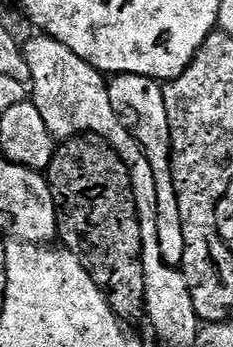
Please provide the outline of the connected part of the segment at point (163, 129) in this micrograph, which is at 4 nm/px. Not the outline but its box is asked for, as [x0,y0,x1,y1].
[107,73,185,268]

